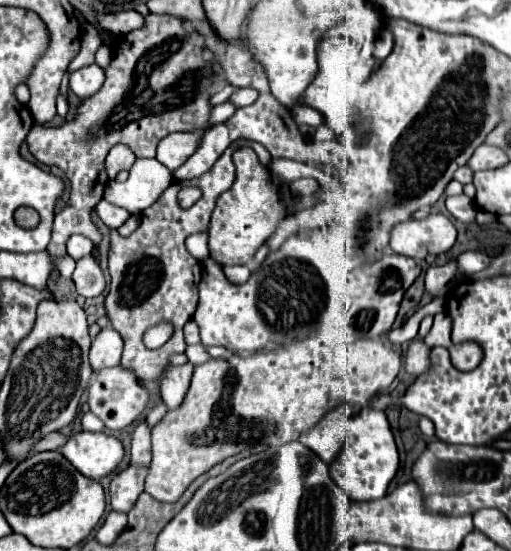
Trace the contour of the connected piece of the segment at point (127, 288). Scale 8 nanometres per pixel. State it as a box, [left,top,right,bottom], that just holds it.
[106,140,270,380]

